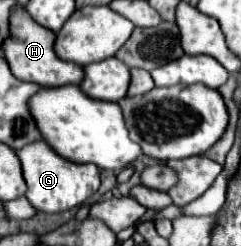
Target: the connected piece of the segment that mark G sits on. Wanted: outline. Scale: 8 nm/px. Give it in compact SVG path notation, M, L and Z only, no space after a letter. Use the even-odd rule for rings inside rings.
M31 143L17 151L23 167L23 177L27 183L25 197L29 203L43 213L61 213L83 205L99 189L99 169L93 163L73 163L57 155L47 143Z

